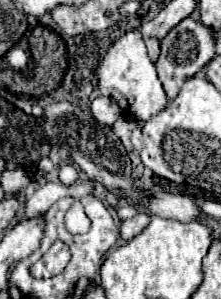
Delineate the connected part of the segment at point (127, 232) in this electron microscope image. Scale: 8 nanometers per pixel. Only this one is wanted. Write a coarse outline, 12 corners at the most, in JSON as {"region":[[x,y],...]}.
{"region":[[146,213],[122,221],[120,237],[124,241],[142,233],[150,217]]}

